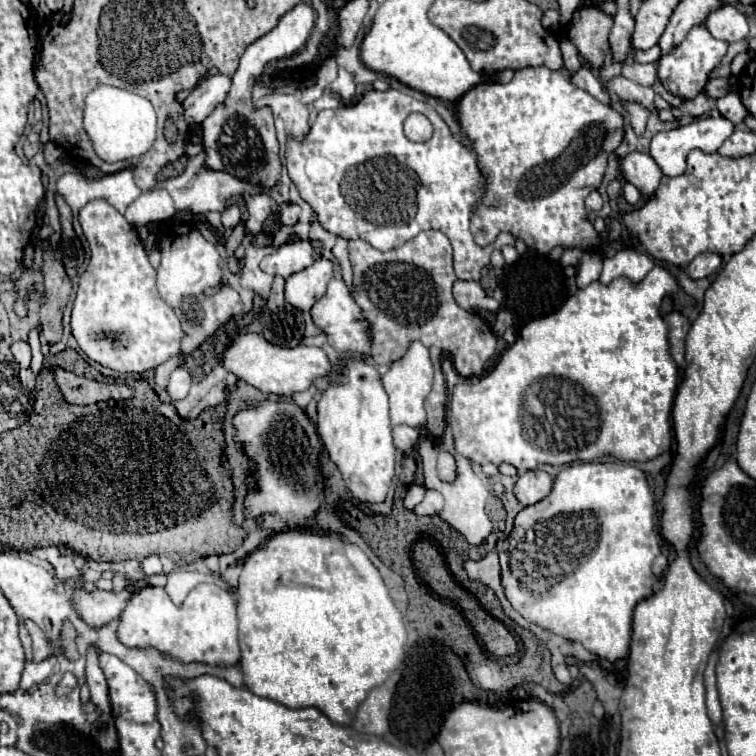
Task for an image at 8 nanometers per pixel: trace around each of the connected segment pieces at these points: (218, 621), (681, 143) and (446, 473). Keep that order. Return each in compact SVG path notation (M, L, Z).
M216 584L196 586L182 606L172 604L164 588L138 590L120 616L118 638L126 646L154 646L182 662L208 662L230 666L240 660L236 602L230 590Z
M706 116L706 118L696 118L686 126L668 130L668 132L660 132L652 138L650 142L650 156L656 160L656 164L662 168L662 172L666 176L678 176L686 170L686 156L690 150L700 148L704 152L716 152L722 142L734 132L734 124L722 116Z
M440 452L440 456L438 456L438 472L440 472L442 480L452 480L454 474L456 474L454 456L450 456L446 452Z

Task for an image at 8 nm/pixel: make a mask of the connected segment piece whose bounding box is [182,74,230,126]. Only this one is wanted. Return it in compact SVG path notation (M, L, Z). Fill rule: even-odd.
M216 74L216 76L204 78L190 92L190 96L182 102L184 104L184 120L188 122L188 126L196 126L206 116L210 116L210 112L218 104L222 104L222 100L226 98L228 90L230 90L230 78L228 76Z

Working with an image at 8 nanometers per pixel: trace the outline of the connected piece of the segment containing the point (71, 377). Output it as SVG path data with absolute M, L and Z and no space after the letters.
M54 368L54 380L68 404L92 404L100 400L120 400L134 396L134 390L126 384L104 384L92 378L80 378L64 368Z

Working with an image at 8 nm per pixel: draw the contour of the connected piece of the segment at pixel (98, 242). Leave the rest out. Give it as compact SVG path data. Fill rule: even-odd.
M94 200L86 204L78 214L82 232L90 244L90 262L80 276L78 292L72 308L72 334L82 346L82 350L102 366L118 372L146 372L154 370L166 358L180 352L182 328L174 310L160 298L156 290L156 270L152 268L146 250L138 238L138 232L126 218L116 212L104 200Z

